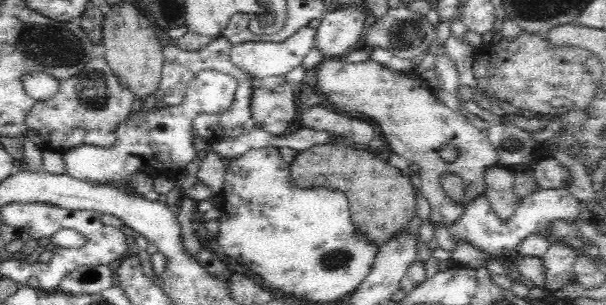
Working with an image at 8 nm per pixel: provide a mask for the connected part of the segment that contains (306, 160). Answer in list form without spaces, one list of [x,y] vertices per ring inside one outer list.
[[[347,141],[333,144],[318,144],[297,151],[289,162],[289,173],[294,184],[302,188],[327,186],[346,194],[350,204],[353,223],[370,242],[380,246],[390,236],[405,230],[416,215],[416,190],[410,176],[387,161],[377,157],[366,147],[355,146]]]

